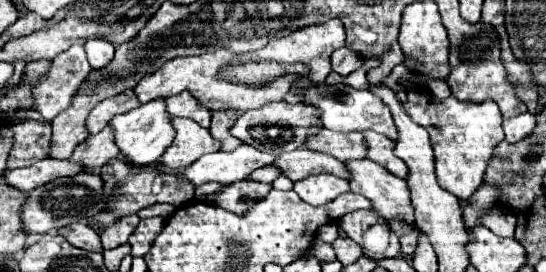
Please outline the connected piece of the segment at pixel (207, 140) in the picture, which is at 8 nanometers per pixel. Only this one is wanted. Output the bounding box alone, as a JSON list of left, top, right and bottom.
[159,118,221,170]

